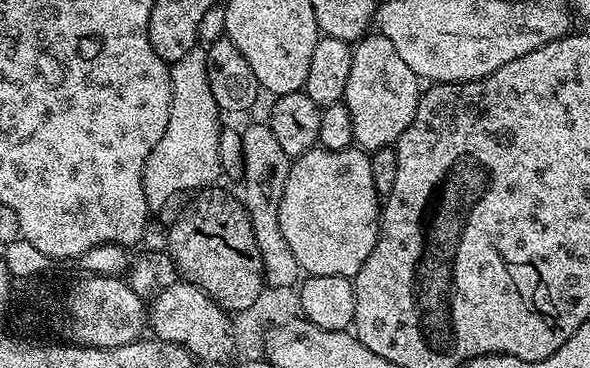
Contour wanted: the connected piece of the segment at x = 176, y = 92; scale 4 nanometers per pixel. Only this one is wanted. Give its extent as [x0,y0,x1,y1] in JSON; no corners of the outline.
[144,48,222,211]

